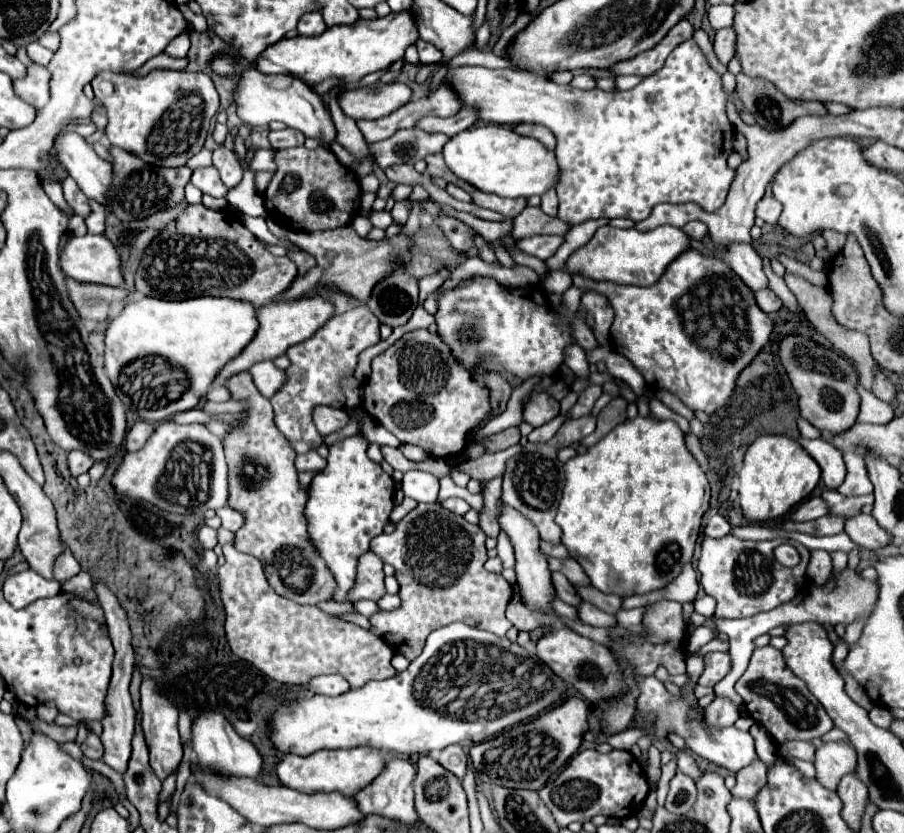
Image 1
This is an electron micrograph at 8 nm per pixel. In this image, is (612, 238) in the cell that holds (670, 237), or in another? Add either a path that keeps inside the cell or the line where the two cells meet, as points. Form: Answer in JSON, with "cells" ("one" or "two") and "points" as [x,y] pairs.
{"cells":"one","points":[[641,240]]}

